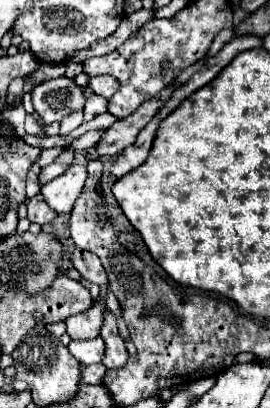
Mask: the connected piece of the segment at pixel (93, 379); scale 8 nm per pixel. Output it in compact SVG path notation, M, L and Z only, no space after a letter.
M103 363L81 367L81 383L103 383L107 367Z

